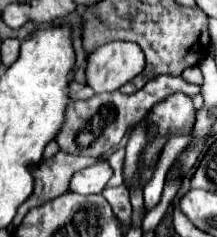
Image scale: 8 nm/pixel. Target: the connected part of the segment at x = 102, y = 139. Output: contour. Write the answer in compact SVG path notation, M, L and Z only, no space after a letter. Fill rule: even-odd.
M154 76L142 90L138 90L130 96L116 90L116 92L96 94L90 100L70 102L68 112L64 116L64 128L60 128L60 132L56 134L56 142L58 142L60 150L64 150L64 152L100 158L102 154L116 148L122 142L122 138L126 136L126 132L130 132L138 124L146 122L154 104L166 100L170 94L176 94L176 92L184 92L186 96L194 98L200 92L200 88L194 84L188 84L184 78Z

